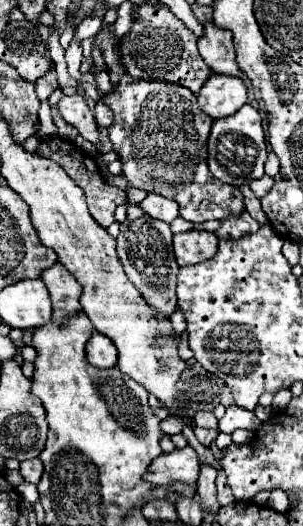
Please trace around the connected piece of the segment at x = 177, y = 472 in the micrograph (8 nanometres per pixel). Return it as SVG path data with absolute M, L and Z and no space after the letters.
M191 446L173 450L169 454L163 452L149 464L149 470L145 472L145 482L153 486L177 480L185 484L197 484L197 478L199 478L199 458Z

